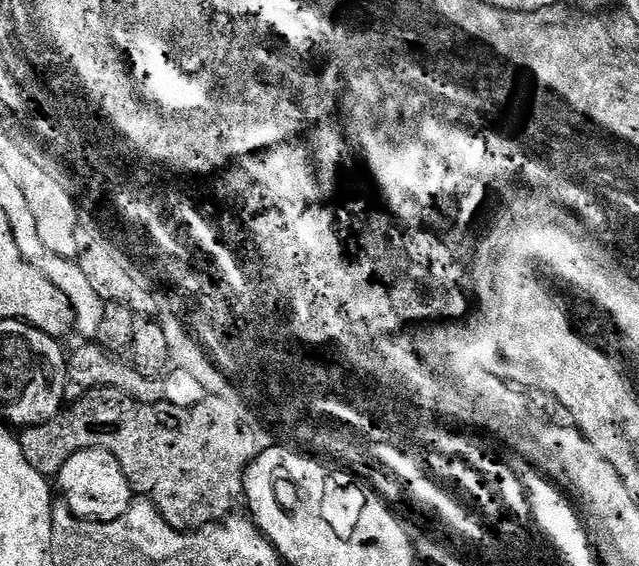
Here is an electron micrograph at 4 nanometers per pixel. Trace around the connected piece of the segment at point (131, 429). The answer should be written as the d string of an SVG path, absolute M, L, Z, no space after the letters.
M93 390L71 401L56 416L52 416L52 420L25 427L17 439L24 452L24 460L28 460L36 472L47 476L58 475L62 465L76 456L76 452L108 451L122 466L131 491L151 502L172 528L189 532L231 517L237 511L234 509L238 502L240 506L243 501L246 470L259 454L260 445L241 408L239 403L209 396L192 408L176 408L164 400L156 404L140 404L119 390Z

